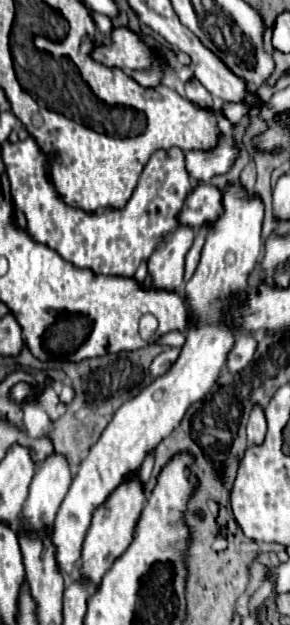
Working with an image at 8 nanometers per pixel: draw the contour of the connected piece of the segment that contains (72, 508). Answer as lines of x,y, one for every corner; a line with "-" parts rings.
228,186
224,190
224,216
220,216
212,234
206,238
200,264
182,290
188,310
188,330
184,334
186,342
180,358
170,366
170,372
162,374
114,414
100,440
82,460
80,470
56,514
52,544
56,550
56,564
62,574
70,576
74,572
94,510
106,502
106,496
110,496
118,484
136,476
144,458
152,454
166,436
170,436
170,432
182,422
186,410
206,396
218,380
220,370
226,366
226,358
238,332
238,328
230,324
230,312
234,306
246,304
246,296
250,292
248,278
256,270
262,254
262,214
262,200
252,198
242,186

